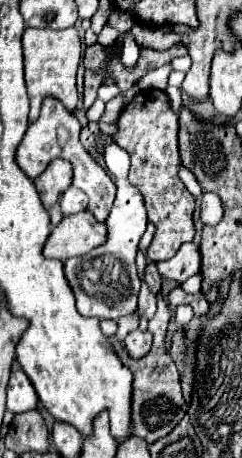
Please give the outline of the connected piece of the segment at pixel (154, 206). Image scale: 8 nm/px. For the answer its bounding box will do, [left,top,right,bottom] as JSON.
[99,89,195,261]

